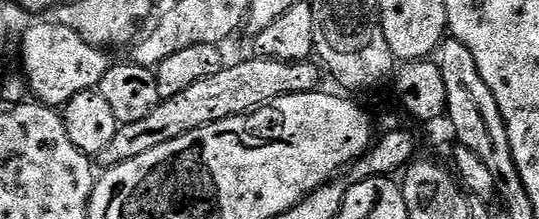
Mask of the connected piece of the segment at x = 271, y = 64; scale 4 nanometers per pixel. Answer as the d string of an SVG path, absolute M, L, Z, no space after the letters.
M251 56L247 62L238 62L235 66L223 65L216 76L207 76L192 84L180 96L163 98L144 120L136 120L136 124L119 126L116 136L109 142L108 148L100 155L103 167L118 166L121 162L136 160L136 156L144 156L152 148L160 148L168 140L176 140L176 136L184 136L196 128L204 128L213 122L228 120L237 114L248 114L259 110L262 106L273 104L277 98L286 94L312 94L319 89L323 71L314 60L305 62L285 62L271 58Z

